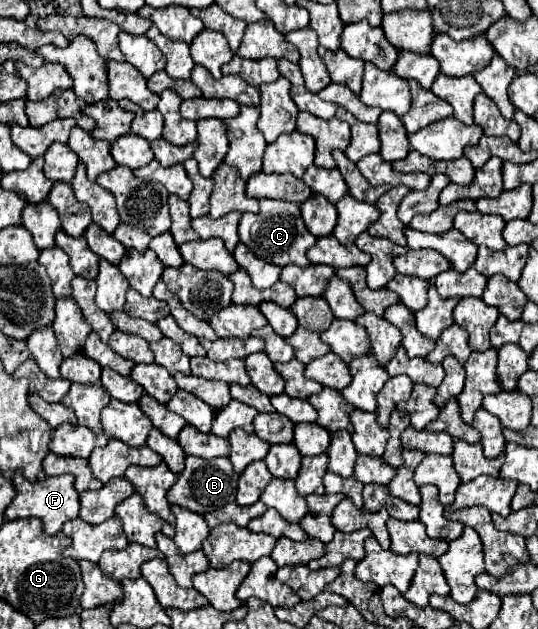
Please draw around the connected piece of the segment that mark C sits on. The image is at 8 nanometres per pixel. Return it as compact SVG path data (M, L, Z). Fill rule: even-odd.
M261 199L261 211L259 213L243 213L239 221L239 237L241 241L267 263L275 263L279 267L285 267L289 263L295 263L299 267L307 267L307 249L315 245L315 237L305 229L305 223L299 215L299 205L287 203L287 201L275 201L275 199Z

